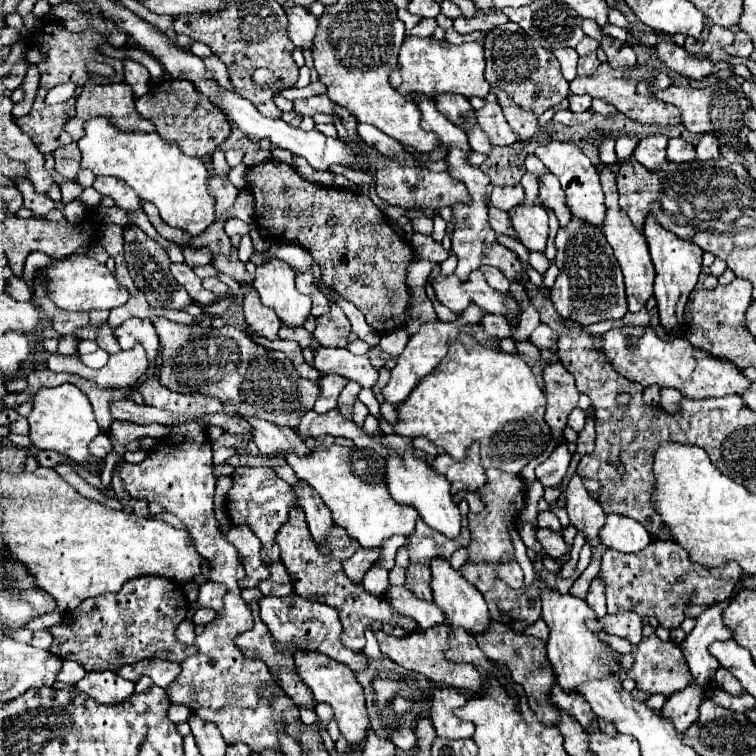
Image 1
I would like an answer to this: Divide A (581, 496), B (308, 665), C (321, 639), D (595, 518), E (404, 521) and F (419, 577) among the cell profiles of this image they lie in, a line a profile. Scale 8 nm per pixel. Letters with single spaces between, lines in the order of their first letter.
A D
B
C
E
F

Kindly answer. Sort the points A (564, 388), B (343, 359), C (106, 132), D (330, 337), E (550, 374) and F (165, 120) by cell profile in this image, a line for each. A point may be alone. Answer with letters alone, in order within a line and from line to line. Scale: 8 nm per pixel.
A E
B
C
D
F

